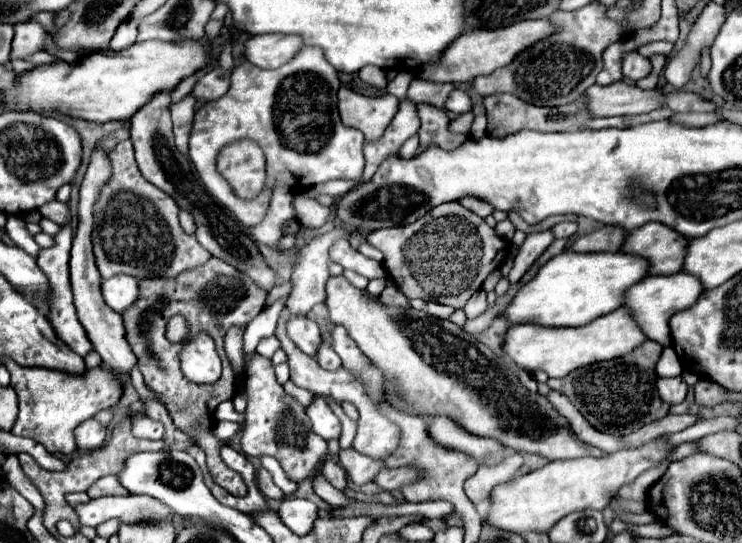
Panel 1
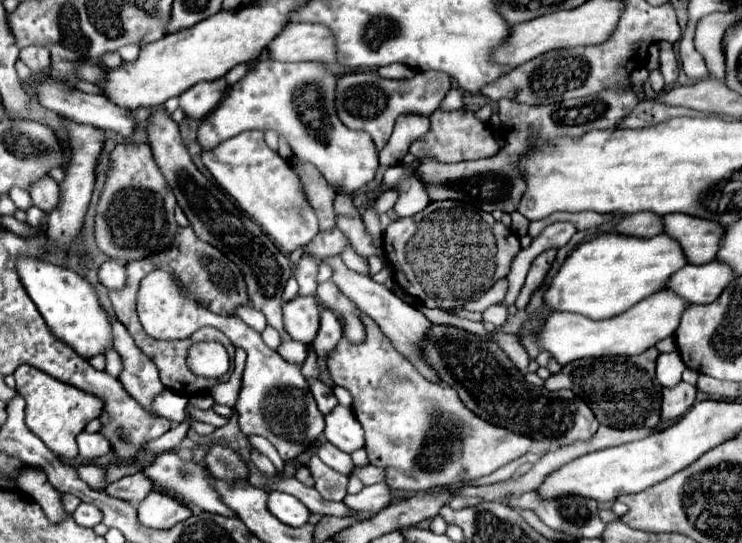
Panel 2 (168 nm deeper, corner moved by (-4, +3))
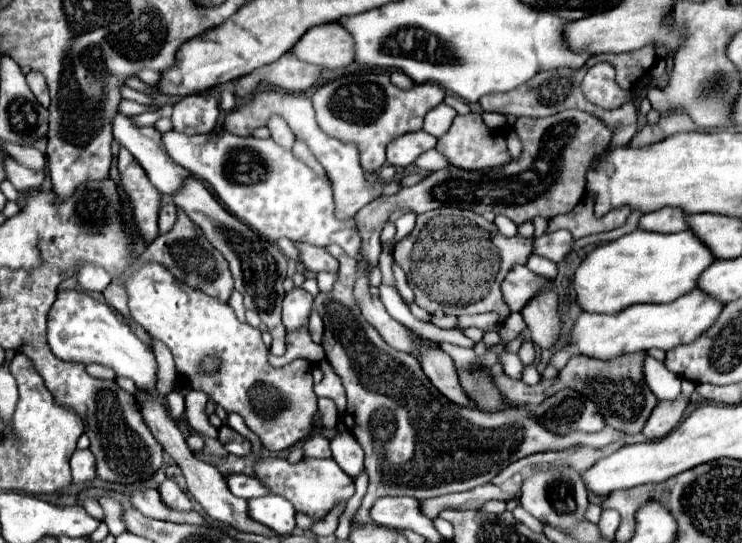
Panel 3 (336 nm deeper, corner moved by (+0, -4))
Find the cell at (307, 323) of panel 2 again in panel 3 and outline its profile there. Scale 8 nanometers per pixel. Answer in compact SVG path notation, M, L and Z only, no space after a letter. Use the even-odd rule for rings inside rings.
M293 288L283 300L283 324L287 330L295 330L307 322L313 308L313 296L303 288Z

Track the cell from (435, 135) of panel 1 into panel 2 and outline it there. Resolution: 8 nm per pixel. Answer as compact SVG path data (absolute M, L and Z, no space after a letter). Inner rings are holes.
M437 109L431 113L429 119L431 119L431 131L423 139L417 139L417 143L411 145L411 149L409 149L409 153L415 159L431 157L441 163L459 163L459 161L475 161L475 159L483 159L483 157L493 157L499 151L499 145L493 139L491 127L481 123L479 119L475 119L475 115L471 111Z

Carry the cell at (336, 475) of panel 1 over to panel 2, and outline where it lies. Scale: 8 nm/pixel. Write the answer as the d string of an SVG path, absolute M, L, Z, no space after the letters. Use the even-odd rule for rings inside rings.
M323 443L323 445L319 445L319 449L317 449L317 455L319 455L319 459L325 463L325 465L329 465L331 469L335 469L335 471L339 471L339 473L351 473L353 471L353 461L351 461L351 457L347 455L347 453L343 453L343 451L339 451L335 445L331 445L331 443Z

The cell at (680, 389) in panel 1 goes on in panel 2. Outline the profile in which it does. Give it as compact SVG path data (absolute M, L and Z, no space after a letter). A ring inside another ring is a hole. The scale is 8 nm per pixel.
M679 383L675 387L665 387L663 389L663 405L661 405L661 419L677 419L685 415L691 405L695 403L695 387L689 383Z

